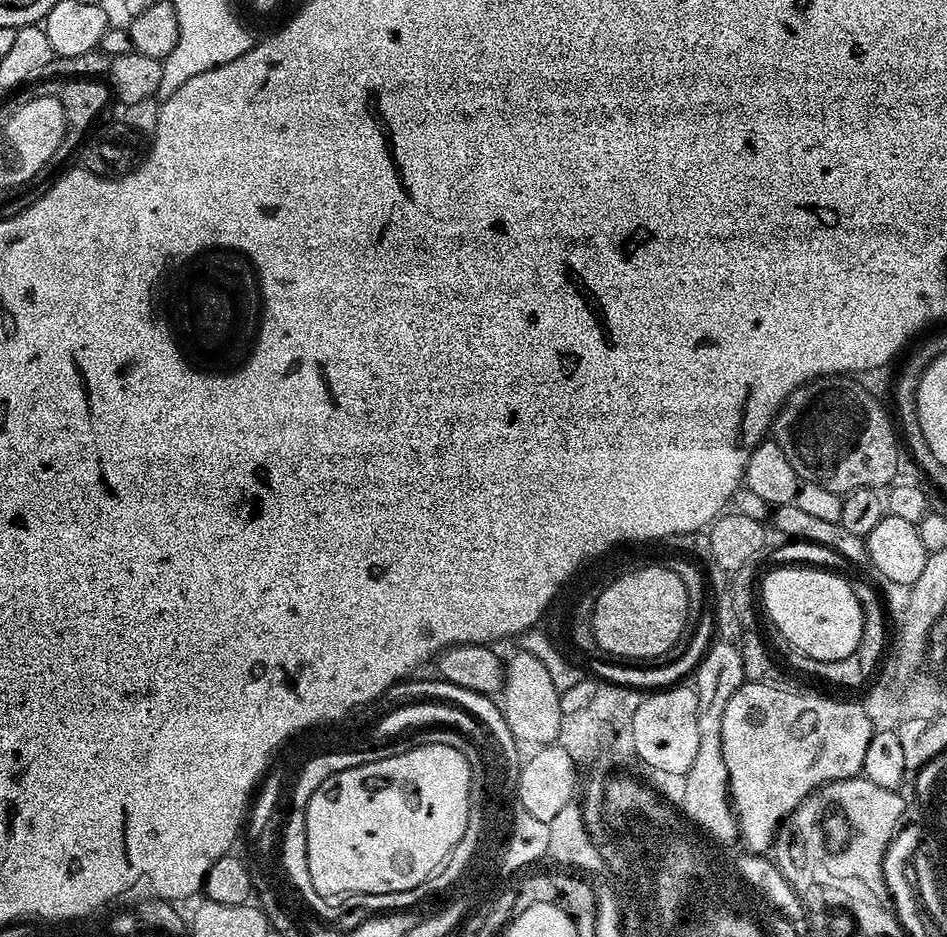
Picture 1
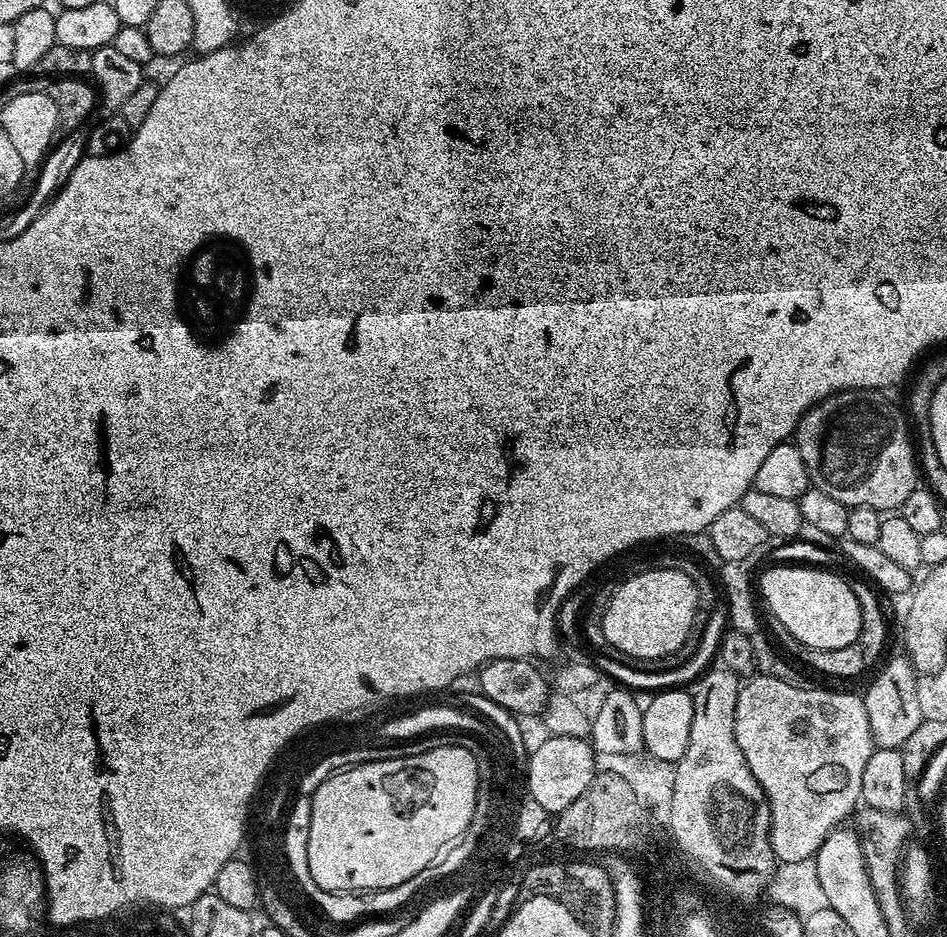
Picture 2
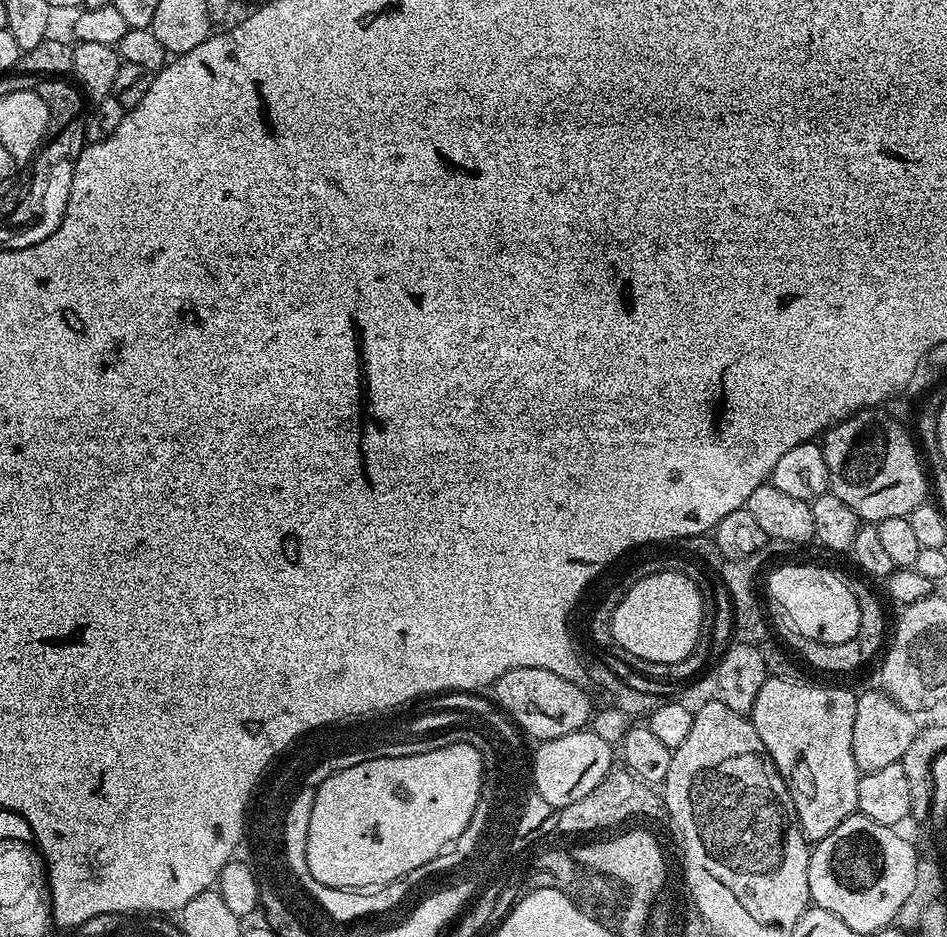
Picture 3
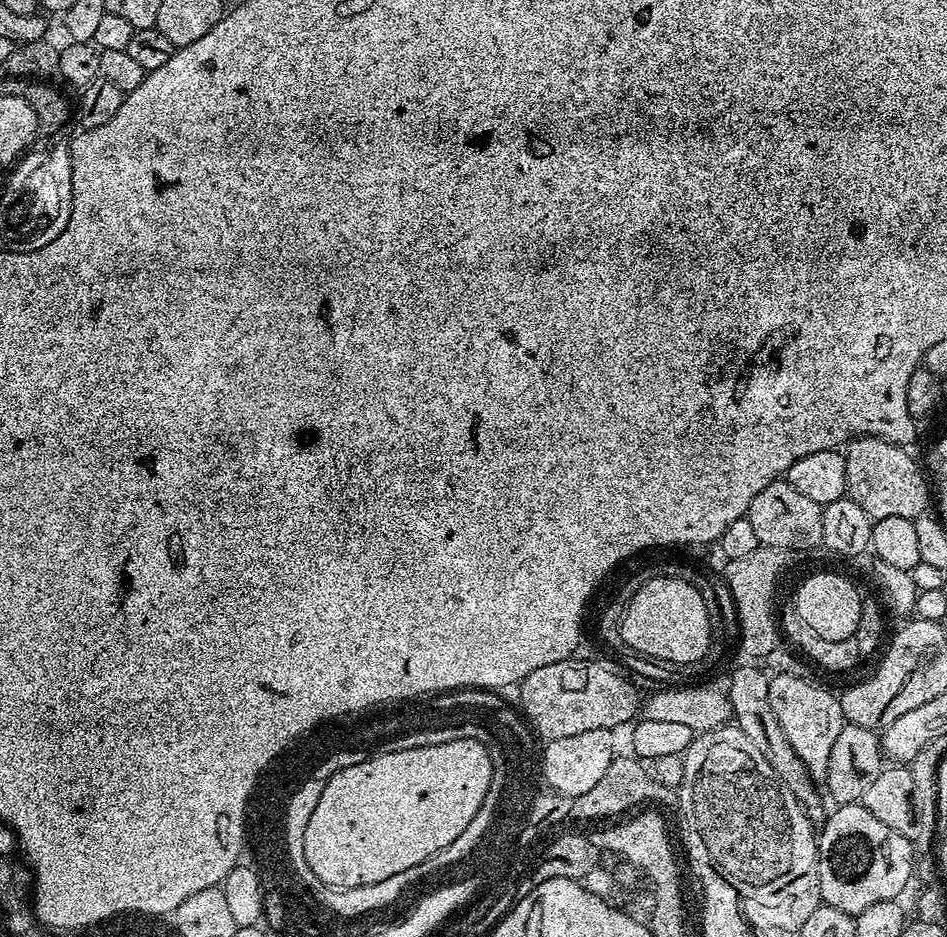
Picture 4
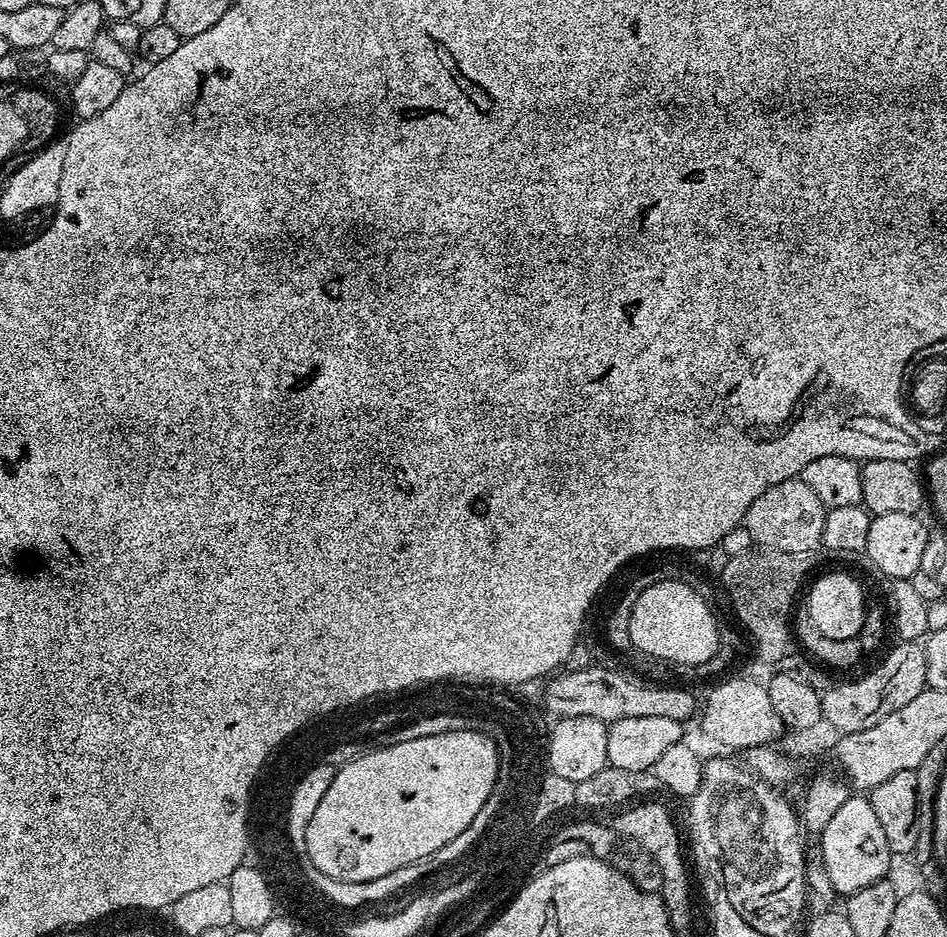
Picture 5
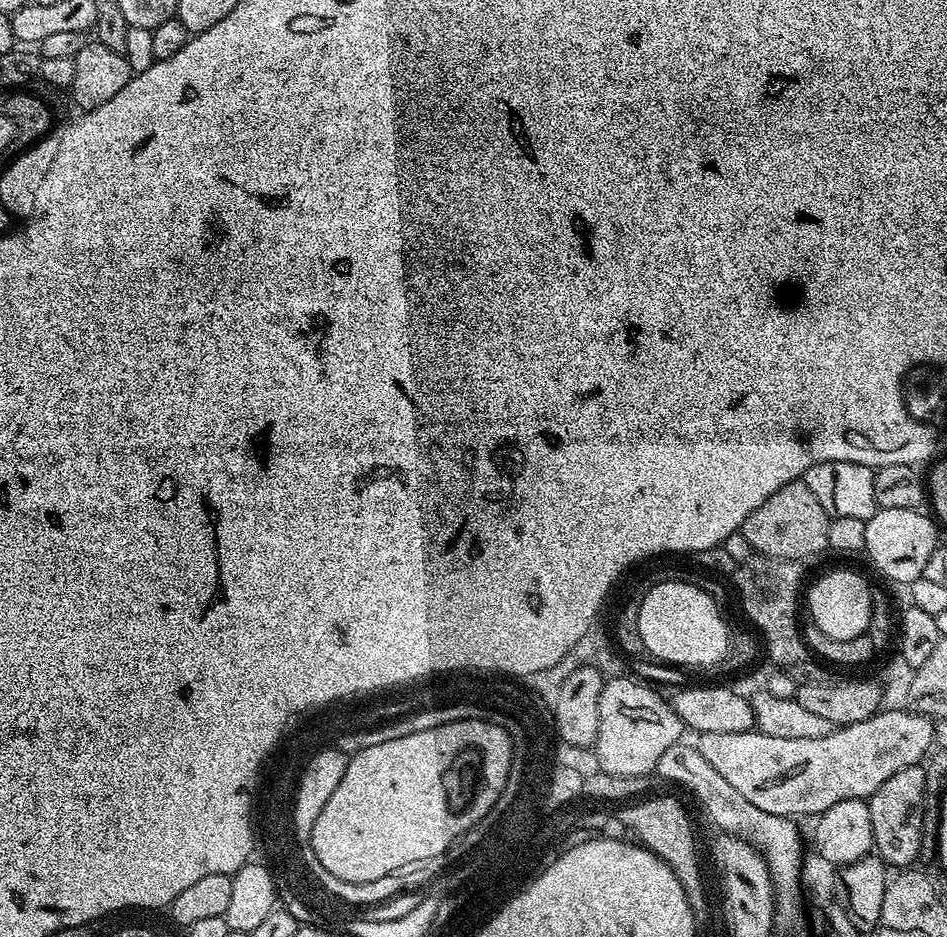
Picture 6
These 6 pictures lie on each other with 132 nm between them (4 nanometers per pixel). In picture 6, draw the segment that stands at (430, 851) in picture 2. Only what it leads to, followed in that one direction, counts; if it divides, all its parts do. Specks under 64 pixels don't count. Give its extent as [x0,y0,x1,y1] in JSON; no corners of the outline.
[312,720,512,884]

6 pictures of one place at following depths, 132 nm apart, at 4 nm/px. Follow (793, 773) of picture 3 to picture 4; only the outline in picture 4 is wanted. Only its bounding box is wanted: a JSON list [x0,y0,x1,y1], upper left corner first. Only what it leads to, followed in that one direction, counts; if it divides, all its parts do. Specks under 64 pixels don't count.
[768,674,846,782]

